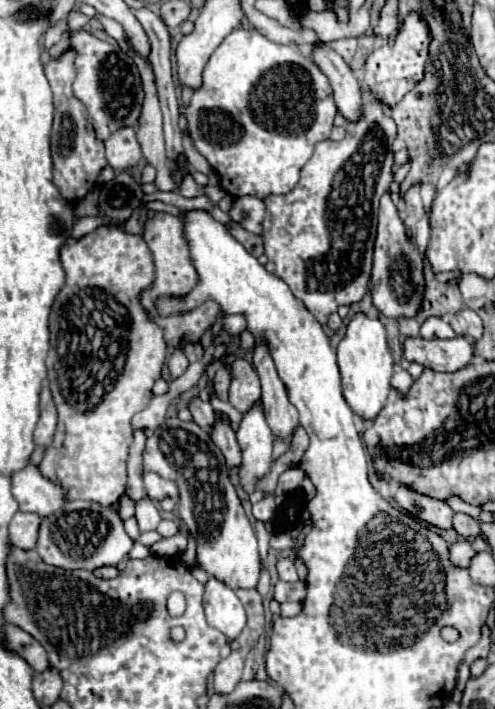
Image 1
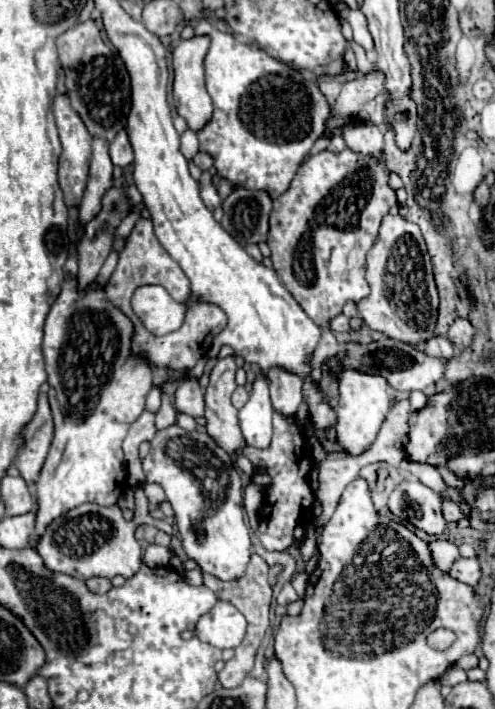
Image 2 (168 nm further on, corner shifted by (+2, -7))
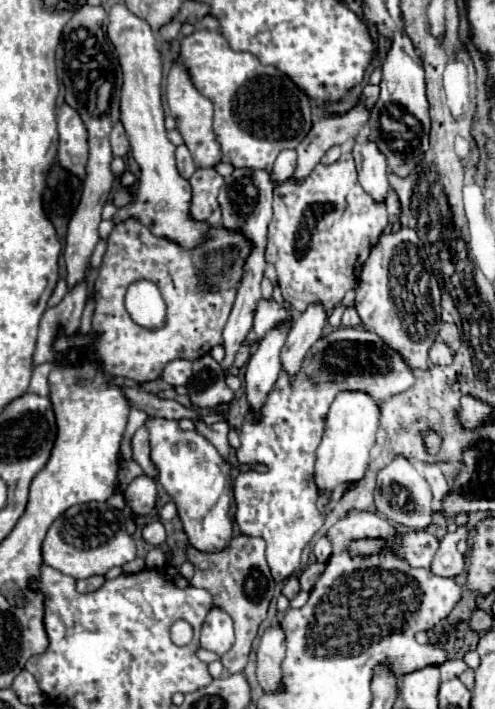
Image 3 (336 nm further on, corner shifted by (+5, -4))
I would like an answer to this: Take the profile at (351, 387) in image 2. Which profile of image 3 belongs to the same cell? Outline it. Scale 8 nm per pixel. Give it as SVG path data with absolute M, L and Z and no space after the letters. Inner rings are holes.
M342 390L328 412L324 438L316 450L316 486L320 490L334 490L338 484L360 480L368 466L368 454L378 428L380 404L362 390Z

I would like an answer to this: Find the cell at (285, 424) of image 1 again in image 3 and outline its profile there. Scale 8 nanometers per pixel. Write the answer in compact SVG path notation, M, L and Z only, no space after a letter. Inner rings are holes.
M308 306L308 310L294 320L292 330L280 352L282 370L290 376L290 380L298 376L308 350L314 346L314 342L322 338L326 318L328 314L322 306Z

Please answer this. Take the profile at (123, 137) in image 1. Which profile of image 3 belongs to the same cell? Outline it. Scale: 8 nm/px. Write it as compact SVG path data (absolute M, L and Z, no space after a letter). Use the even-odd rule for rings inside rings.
M116 122L114 124L114 130L110 134L110 144L112 144L112 154L114 156L126 156L128 150L130 150L130 144L128 144L128 138L126 138L126 132L124 132L124 126L122 122Z

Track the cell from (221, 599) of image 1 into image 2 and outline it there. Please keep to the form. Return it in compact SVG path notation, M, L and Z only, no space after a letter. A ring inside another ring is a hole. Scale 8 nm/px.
M217 601L215 607L199 619L195 635L217 649L235 649L245 637L245 627L245 617L231 603Z

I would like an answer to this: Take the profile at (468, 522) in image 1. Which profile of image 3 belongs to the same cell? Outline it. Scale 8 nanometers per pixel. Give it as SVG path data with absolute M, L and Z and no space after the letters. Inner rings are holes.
M436 464L426 466L426 468L424 468L424 478L428 480L428 484L430 484L430 488L432 488L434 500L436 500L436 502L442 502L442 500L448 496L450 488L448 488L448 482L446 482L444 474L440 472L440 468L438 468Z

